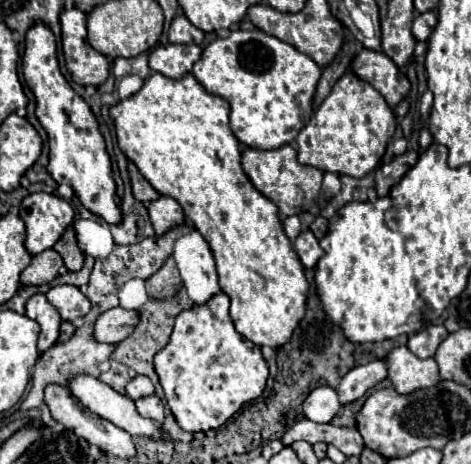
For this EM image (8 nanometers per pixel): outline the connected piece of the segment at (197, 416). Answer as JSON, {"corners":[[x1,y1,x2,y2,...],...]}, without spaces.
{"corners":[[225,293,177,317,171,341,155,355,155,371,177,423,189,433,219,429,245,403,261,397,269,375,261,349,235,331]]}

